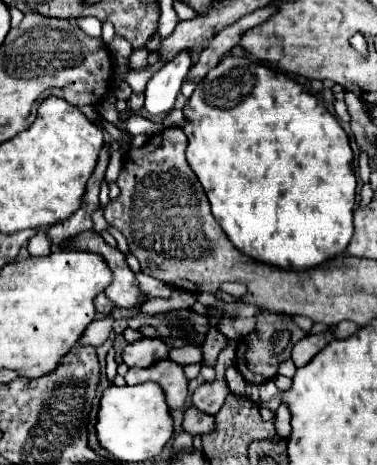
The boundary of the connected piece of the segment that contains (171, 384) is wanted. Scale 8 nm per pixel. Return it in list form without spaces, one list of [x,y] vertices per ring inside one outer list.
[[[161,359],[147,369],[129,369],[125,375],[127,385],[139,385],[143,381],[155,381],[167,395],[169,409],[181,409],[187,399],[187,377],[183,367],[171,359]]]

